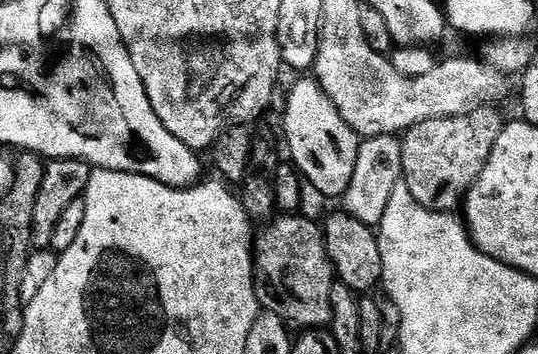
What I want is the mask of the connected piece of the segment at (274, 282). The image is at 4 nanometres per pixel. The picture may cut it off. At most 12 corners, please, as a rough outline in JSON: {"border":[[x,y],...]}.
{"border":[[297,212],[256,231],[257,301],[290,327],[328,327],[325,231]]}

